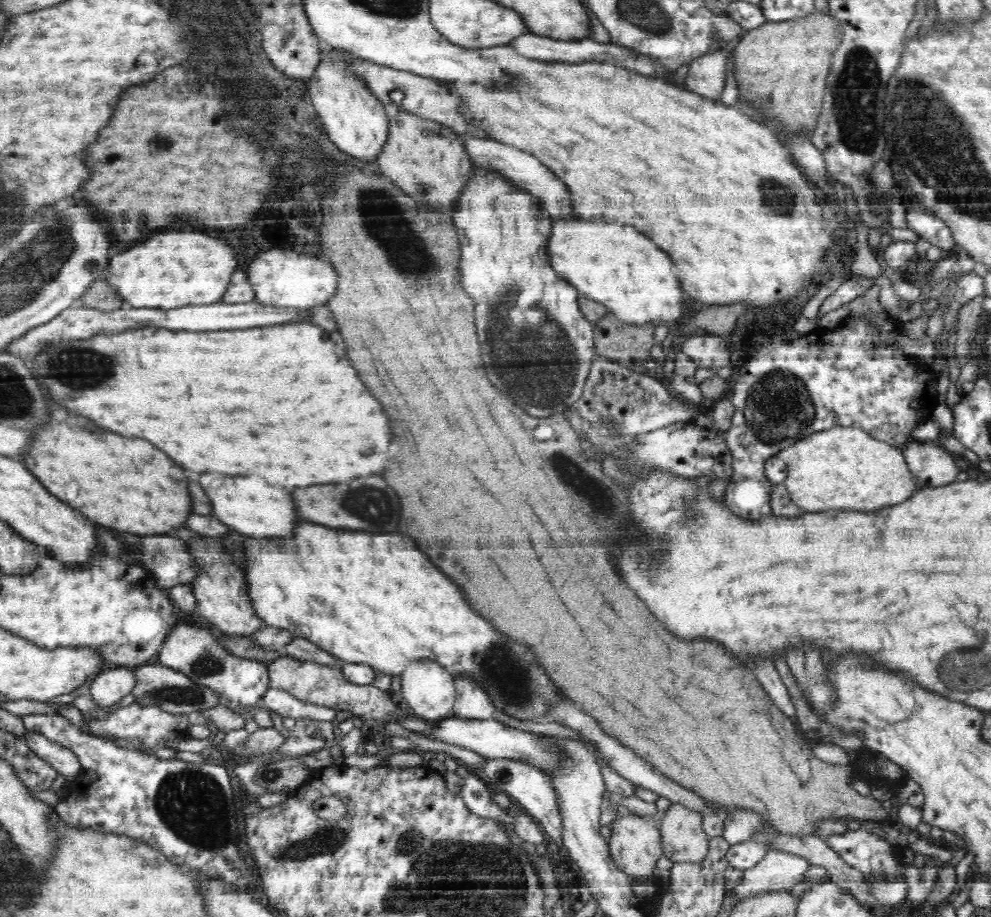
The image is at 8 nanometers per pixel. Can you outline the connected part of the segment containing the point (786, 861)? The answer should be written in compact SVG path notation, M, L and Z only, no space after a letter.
M769 850L756 866L743 871L740 883L734 887L731 893L737 900L741 901L763 892L789 889L791 886L794 886L794 884L798 884L804 880L806 870L812 865L813 864L805 858L786 854L779 850Z

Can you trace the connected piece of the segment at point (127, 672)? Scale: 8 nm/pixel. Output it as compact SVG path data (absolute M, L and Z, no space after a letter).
M107 666L94 678L90 686L90 696L103 706L120 702L135 689L137 674L135 668Z

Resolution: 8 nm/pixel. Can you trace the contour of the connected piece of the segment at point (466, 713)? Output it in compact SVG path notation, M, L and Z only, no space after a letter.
M457 679L454 682L454 717L463 720L485 720L495 717L496 708L490 702L488 693L474 685L470 679Z

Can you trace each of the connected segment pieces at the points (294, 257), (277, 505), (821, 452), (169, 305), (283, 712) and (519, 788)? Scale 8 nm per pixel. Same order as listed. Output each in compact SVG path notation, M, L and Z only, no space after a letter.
M264 250L248 266L247 279L254 288L255 301L270 306L309 309L326 302L336 292L338 278L328 262L316 260L308 254L298 254L292 250Z
M200 474L200 486L212 502L213 516L243 536L286 540L292 536L296 512L288 490L276 488L260 476L224 476L224 474Z
M839 427L812 433L783 448L777 455L787 465L788 474L783 483L788 489L789 497L805 512L824 510L832 506L874 510L876 506L904 502L904 498L910 498L916 492L916 484L919 484L908 468L902 450L872 438L872 435L860 427Z
M166 232L114 256L103 278L128 302L126 307L167 311L221 302L236 266L234 248L218 238L200 232Z
M270 688L264 693L262 703L266 709L274 711L282 717L294 718L296 721L299 718L312 718L331 722L337 714L333 709L301 702L292 694L276 688Z
M483 758L482 772L484 772L484 782L486 784L496 784L490 786L492 792L504 792L508 797L512 796L516 802L519 802L532 819L536 819L552 839L561 844L562 838L562 815L560 815L560 807L558 807L558 799L555 788L552 786L550 776L535 768L532 764L523 764L520 761L512 760L496 760Z

